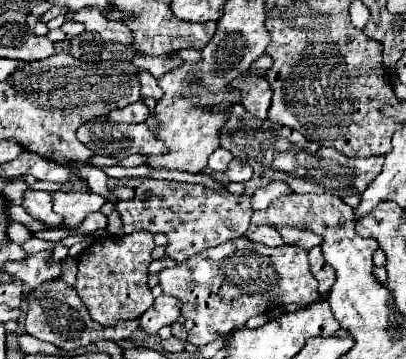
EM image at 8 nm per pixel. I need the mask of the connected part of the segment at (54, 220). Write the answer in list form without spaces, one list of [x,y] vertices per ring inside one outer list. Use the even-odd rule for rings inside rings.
[[[26,190],[22,208],[46,228],[60,228],[60,226],[64,226],[64,218],[52,210],[52,196],[50,196],[50,192]]]

